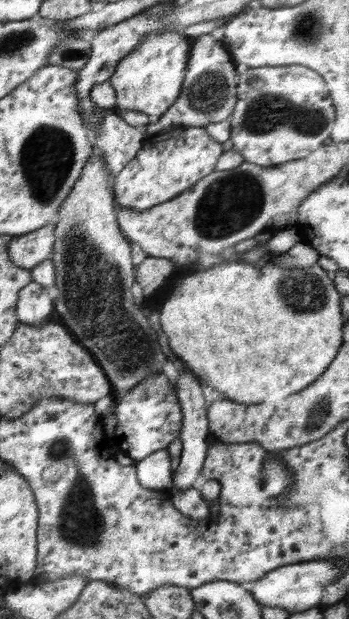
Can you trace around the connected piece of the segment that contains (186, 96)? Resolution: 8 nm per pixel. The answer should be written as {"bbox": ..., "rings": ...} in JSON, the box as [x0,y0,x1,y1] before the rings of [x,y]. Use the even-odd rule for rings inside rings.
{"bbox":[144,33,240,136],"rings":[[[208,33],[193,38],[181,92],[169,110],[154,123],[148,122],[144,126],[145,136],[155,136],[178,127],[203,127],[229,119],[238,99],[237,85],[240,75],[235,67],[228,46],[218,34]]]}

